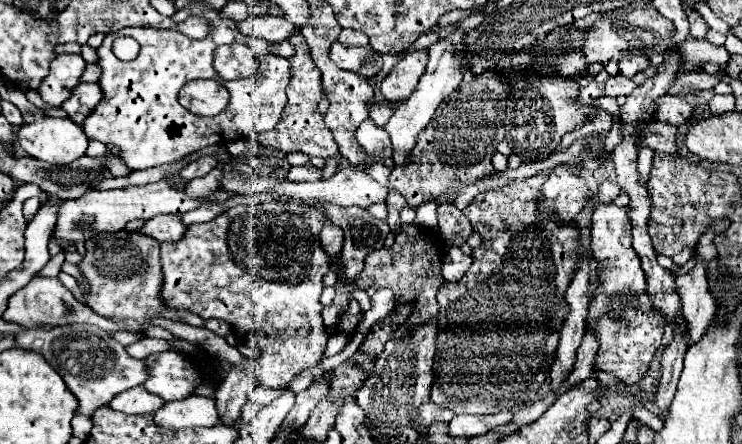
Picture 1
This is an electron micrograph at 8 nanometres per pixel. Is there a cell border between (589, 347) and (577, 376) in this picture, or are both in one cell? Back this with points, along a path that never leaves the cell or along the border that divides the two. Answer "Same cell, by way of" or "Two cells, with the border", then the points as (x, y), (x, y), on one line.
Same cell, by way of (584, 362)

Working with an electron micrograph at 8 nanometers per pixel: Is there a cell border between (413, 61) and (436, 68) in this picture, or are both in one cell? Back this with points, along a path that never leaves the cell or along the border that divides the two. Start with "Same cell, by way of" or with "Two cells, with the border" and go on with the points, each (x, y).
Two cells, with the border (394, 107), (405, 104), (410, 99), (410, 96), (412, 96), (412, 92), (416, 89), (426, 69), (429, 58), (427, 50)

